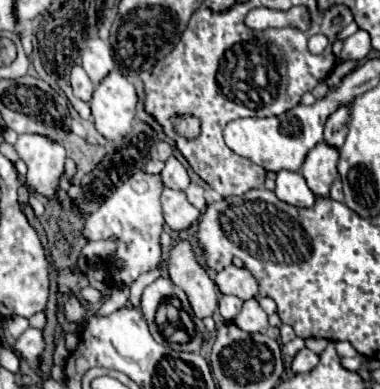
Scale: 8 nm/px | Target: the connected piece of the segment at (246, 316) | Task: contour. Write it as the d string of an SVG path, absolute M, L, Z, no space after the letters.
M252 298L252 300L244 302L240 314L234 318L234 324L236 324L240 330L250 332L250 334L254 334L254 332L266 334L266 330L268 330L268 316L266 316L266 312L258 306L256 298Z

